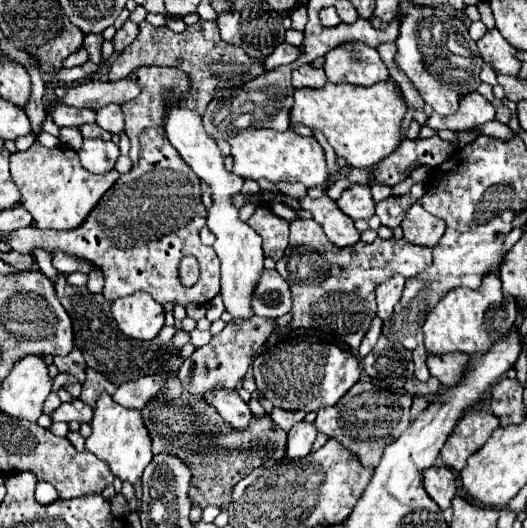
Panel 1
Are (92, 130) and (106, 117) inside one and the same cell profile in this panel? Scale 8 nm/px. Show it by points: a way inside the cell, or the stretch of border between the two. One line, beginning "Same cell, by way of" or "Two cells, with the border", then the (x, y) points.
Two cells, with the border (95, 122), (97, 125), (100, 125), (103, 129), (110, 131), (112, 135)

